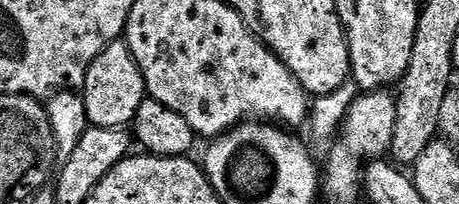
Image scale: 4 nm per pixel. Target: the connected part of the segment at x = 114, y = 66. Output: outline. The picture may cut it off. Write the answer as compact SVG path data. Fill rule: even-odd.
M116 41L107 46L91 63L81 88L87 122L97 128L126 128L134 124L137 109L148 98L147 86L137 61L131 56L126 42Z

